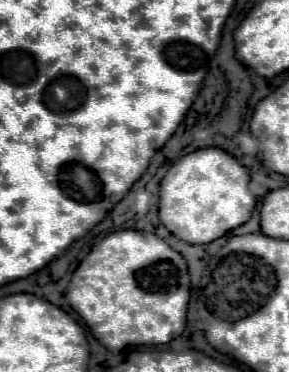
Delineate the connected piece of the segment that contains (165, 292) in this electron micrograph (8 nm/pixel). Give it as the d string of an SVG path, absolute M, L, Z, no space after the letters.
M117 230L105 236L75 268L65 298L83 318L83 322L93 330L93 336L109 350L119 350L123 346L159 346L177 338L185 328L189 272L183 256L159 236L149 232L145 236L137 230Z

